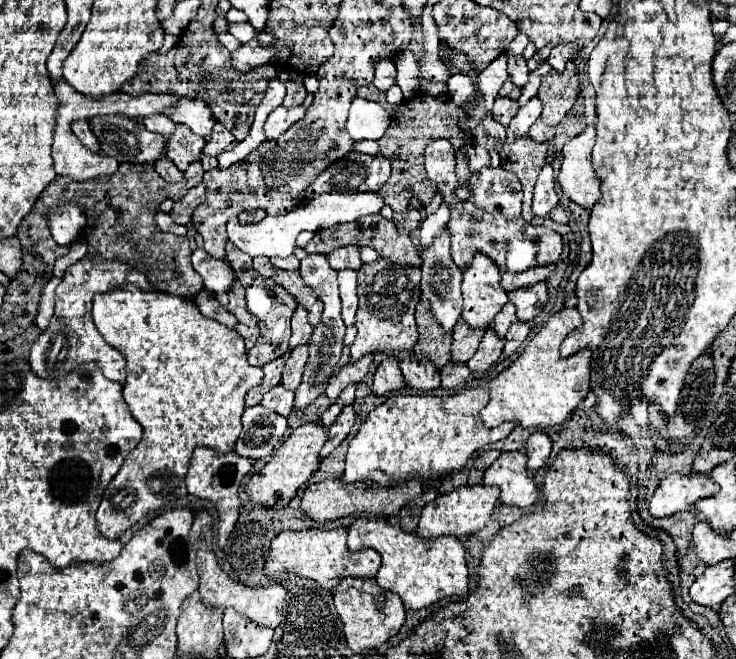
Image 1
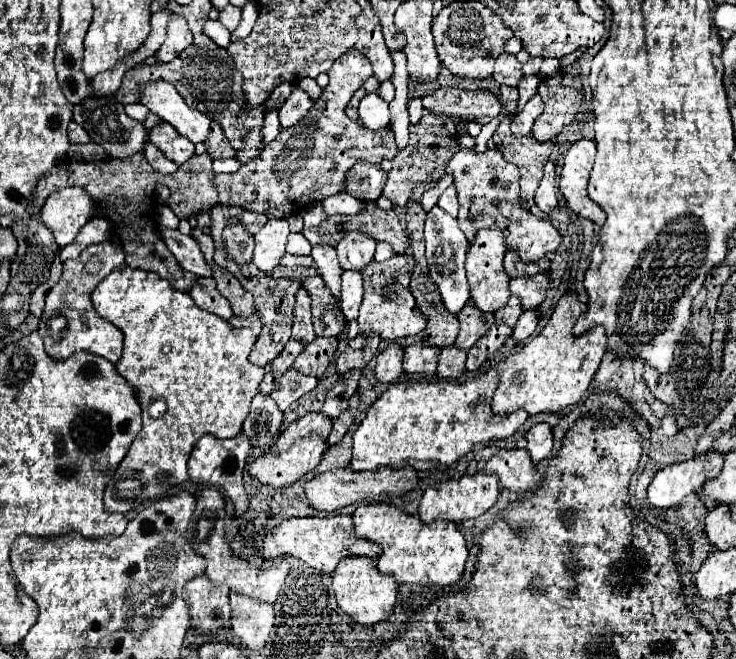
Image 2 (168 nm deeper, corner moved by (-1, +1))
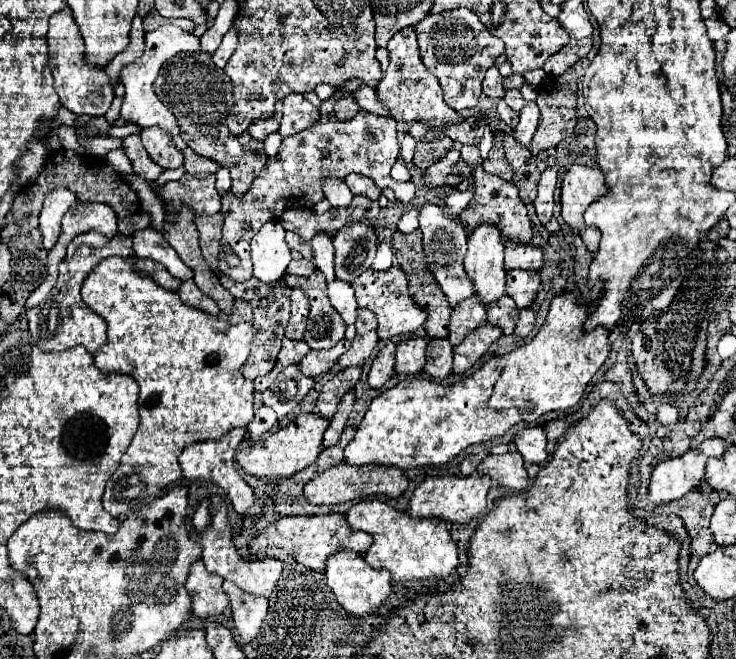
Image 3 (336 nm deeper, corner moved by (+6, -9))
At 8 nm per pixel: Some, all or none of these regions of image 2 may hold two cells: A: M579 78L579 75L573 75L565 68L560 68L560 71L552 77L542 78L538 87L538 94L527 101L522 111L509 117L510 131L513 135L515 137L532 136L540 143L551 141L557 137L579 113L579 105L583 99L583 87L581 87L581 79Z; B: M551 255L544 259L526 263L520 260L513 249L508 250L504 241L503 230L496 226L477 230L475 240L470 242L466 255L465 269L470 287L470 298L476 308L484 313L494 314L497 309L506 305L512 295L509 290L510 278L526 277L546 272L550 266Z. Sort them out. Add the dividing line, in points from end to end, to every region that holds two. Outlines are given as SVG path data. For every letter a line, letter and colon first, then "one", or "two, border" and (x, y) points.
A: two, border (538, 94), (543, 104), (543, 110), (532, 125), (532, 135)
B: two, border (507, 249), (503, 257), (503, 267), (509, 278)

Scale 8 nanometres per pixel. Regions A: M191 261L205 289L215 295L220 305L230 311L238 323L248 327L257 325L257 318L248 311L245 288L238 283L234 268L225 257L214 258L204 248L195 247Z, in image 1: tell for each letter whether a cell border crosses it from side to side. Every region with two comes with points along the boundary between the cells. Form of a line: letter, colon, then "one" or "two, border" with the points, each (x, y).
A: two, border (236, 281), (225, 292), (214, 294)

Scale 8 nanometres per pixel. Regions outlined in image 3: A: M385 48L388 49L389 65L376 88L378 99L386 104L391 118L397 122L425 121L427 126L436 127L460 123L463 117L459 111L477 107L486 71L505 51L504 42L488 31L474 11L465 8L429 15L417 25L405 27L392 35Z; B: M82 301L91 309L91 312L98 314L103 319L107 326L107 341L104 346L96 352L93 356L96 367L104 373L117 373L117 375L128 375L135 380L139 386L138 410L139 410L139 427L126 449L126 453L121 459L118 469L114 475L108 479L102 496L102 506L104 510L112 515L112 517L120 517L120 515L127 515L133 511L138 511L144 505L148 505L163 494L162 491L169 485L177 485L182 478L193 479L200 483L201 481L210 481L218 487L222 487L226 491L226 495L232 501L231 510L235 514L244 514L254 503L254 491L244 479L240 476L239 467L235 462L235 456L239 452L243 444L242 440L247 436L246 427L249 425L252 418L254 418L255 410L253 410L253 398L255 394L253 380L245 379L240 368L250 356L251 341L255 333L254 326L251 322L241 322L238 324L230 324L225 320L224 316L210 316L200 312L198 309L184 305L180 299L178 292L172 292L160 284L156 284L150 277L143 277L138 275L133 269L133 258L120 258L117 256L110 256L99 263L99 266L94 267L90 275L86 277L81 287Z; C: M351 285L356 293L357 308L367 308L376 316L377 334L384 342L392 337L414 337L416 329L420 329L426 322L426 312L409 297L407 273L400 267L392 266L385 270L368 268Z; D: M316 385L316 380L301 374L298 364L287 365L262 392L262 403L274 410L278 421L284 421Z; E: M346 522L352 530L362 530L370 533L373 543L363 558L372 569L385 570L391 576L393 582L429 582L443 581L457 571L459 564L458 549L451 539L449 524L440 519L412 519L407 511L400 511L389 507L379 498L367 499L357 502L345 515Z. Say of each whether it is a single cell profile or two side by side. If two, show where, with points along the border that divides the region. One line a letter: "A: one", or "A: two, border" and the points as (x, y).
A: two, border (415, 26), (421, 59), (425, 67), (439, 82), (443, 100), (457, 112)
B: two, border (245, 428), (232, 428), (217, 440), (200, 440), (189, 444), (178, 458), (182, 475)
C: one
D: one
E: one

